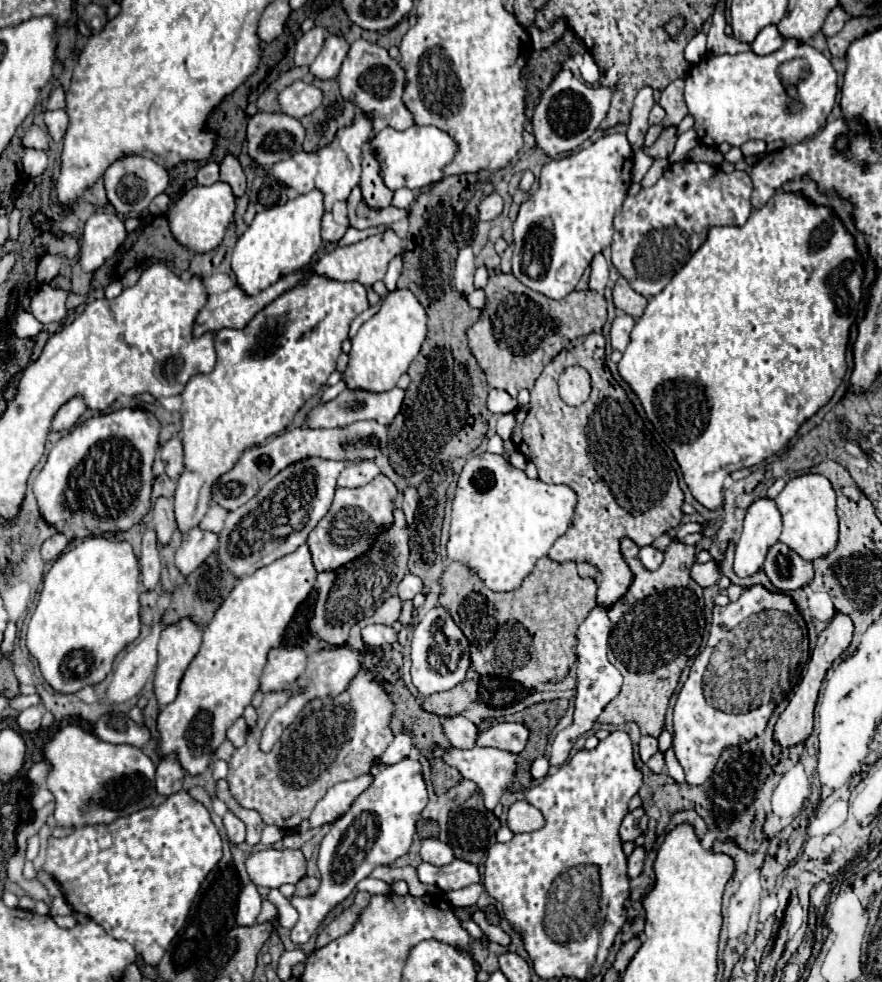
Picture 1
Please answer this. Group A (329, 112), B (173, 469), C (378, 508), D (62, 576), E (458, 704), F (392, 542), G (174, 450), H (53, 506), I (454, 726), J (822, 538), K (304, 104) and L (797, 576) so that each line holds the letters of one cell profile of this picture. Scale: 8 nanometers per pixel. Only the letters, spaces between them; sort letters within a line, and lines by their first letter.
A
B G
C
D
E
F
H
I
J
K
L

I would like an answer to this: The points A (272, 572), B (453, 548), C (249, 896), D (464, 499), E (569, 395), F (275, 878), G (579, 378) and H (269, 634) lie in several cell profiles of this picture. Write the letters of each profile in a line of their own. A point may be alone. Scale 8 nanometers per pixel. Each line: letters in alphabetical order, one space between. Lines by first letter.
A H
B D
C
E G
F

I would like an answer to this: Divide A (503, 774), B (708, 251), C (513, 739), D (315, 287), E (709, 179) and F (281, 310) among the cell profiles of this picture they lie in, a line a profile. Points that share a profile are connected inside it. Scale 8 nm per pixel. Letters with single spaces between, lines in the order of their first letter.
A
B
C
D F
E

